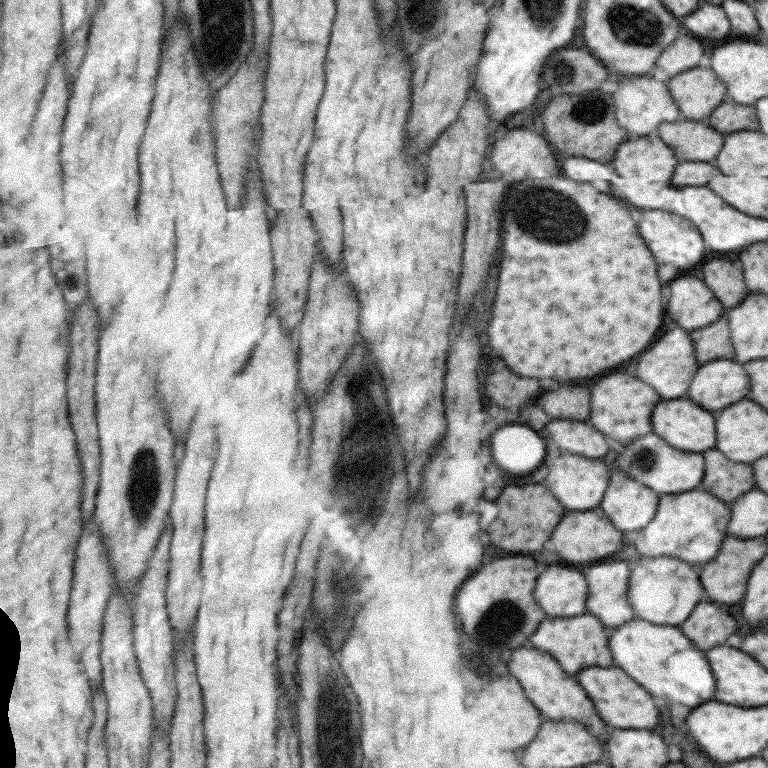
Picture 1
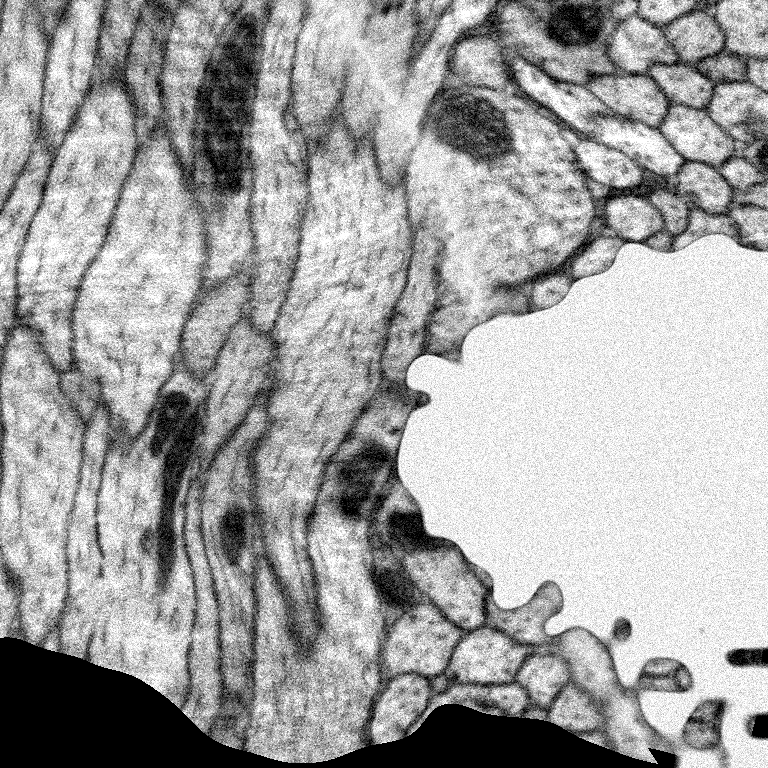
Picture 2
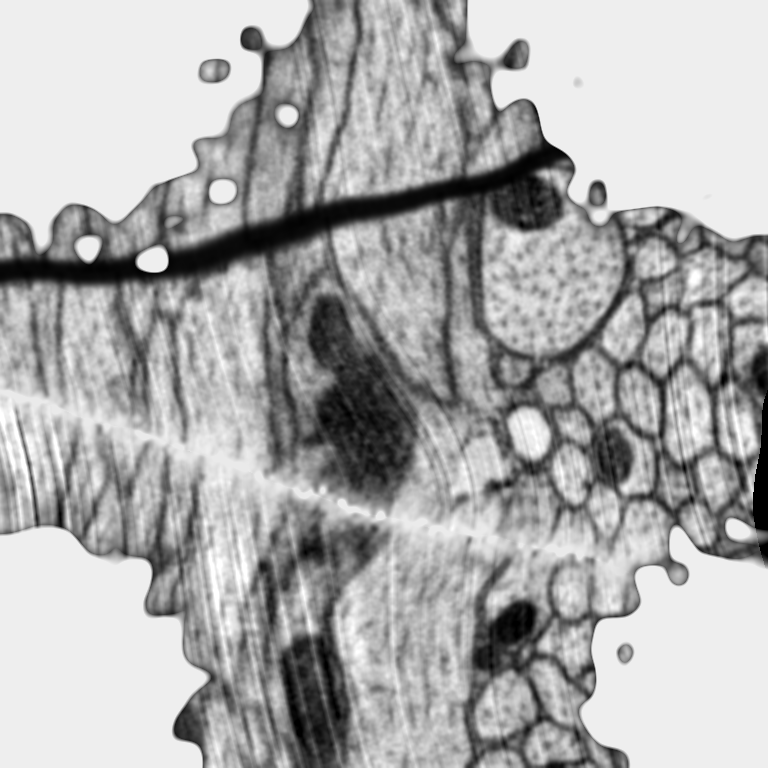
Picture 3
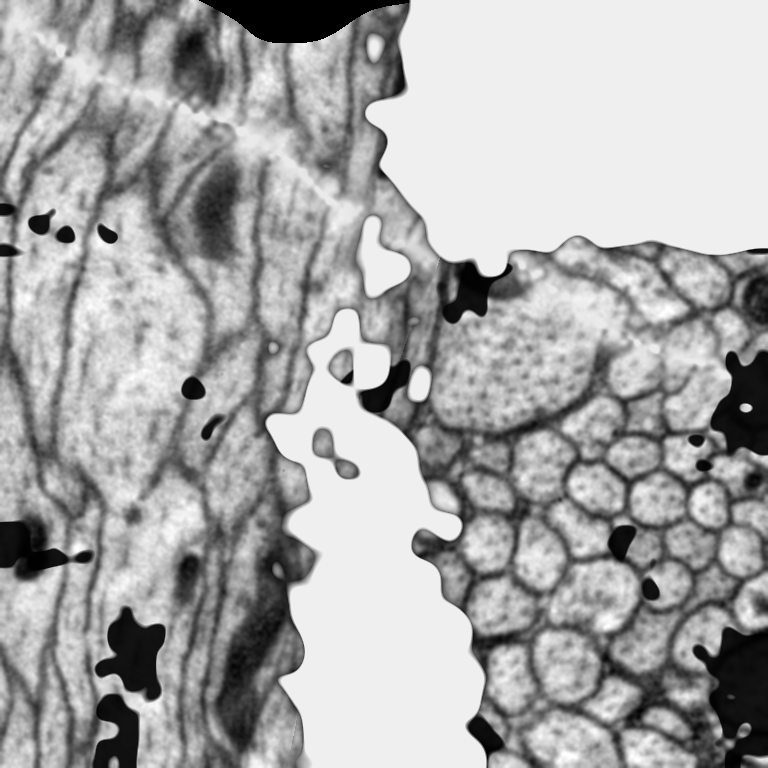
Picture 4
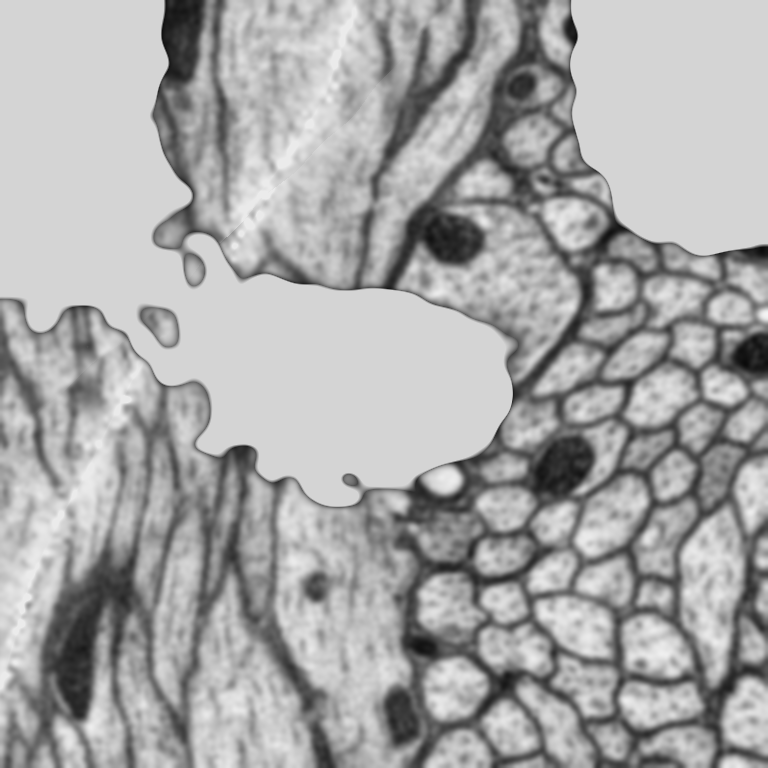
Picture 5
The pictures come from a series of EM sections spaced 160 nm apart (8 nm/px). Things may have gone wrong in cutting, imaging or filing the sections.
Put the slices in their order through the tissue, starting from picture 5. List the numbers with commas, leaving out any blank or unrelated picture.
5, 3, 1, 4, 2

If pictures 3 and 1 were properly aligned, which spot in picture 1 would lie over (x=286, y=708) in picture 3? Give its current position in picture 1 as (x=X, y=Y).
(x=309, y=710)

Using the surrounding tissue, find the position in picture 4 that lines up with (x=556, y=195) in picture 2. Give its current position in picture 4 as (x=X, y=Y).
(x=559, y=342)

